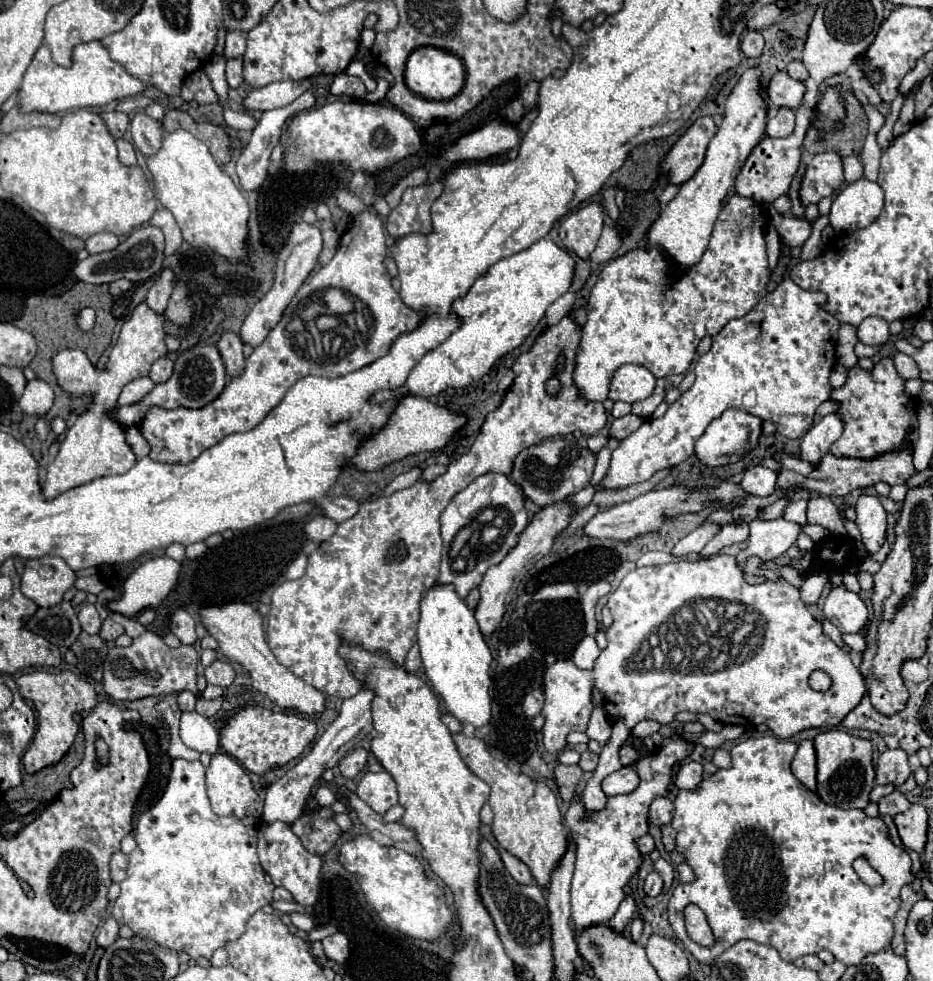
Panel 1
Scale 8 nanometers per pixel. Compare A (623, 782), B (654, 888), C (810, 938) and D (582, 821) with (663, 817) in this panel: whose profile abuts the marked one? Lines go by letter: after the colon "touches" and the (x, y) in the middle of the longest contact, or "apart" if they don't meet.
A: apart
B: apart
C: touches (674, 812)
D: touches (651, 803)

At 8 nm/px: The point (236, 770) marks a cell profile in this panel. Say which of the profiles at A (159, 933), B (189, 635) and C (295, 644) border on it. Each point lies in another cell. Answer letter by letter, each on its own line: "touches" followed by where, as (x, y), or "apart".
A: touches (210, 802)
B: apart
C: apart

